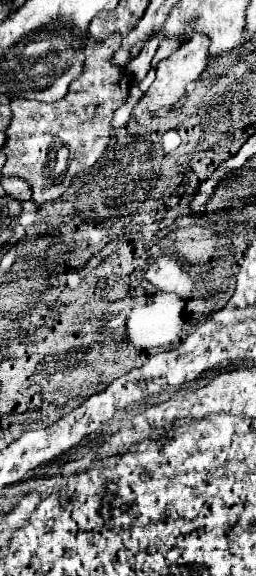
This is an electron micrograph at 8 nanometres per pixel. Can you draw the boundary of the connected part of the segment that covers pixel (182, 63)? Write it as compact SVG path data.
M195 33L189 41L185 41L185 43L179 47L177 53L173 53L173 55L167 57L167 59L163 59L163 61L159 63L159 67L157 67L157 79L153 81L153 85L149 87L149 91L145 93L145 97L135 105L133 117L139 121L145 111L157 113L157 111L163 109L163 107L165 107L165 109L171 109L171 107L185 95L187 83L197 81L199 75L203 73L203 69L205 69L205 65L207 65L207 47L209 47L209 39L207 39L205 35Z

